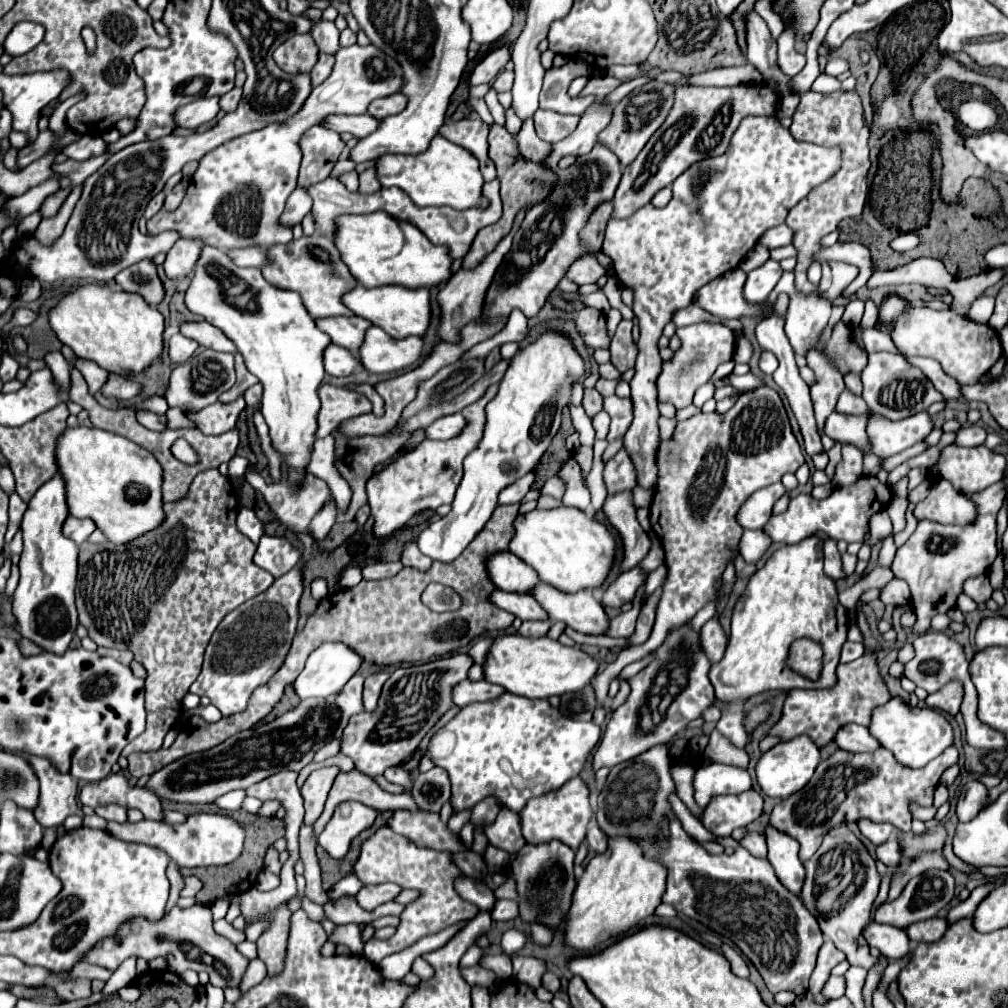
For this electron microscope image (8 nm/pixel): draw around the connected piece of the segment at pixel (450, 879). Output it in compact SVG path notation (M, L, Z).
M389 826L379 828L371 838L367 838L361 846L361 856L353 870L363 884L383 884L383 882L395 882L401 888L415 888L421 892L421 898L411 902L405 912L401 914L401 924L393 938L389 940L370 939L365 944L363 958L369 958L375 966L391 954L401 952L403 948L415 944L419 938L437 934L439 930L457 924L461 920L471 920L477 916L479 908L465 902L453 888L455 878L463 876L459 868L453 864L449 852L437 852L427 848L417 848L411 840L405 836L395 834Z

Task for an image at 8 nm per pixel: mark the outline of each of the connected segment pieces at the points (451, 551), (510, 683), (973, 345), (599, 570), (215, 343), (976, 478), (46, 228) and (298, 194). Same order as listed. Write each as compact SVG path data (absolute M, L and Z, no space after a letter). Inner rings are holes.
M555 332L543 334L531 346L525 346L521 352L517 352L513 356L511 366L507 368L507 372L499 384L497 396L487 404L487 410L485 410L487 422L485 422L483 438L477 444L477 448L465 458L465 474L463 474L461 484L455 492L451 512L443 518L431 522L417 538L417 546L421 548L421 554L429 556L431 560L453 562L467 548L467 544L483 530L483 526L491 518L493 510L497 508L499 492L505 486L513 484L517 478L521 478L521 474L527 474L533 466L537 466L539 458L545 454L553 436L559 430L561 412L569 404L569 398L571 398L571 384L575 380L581 380L583 376L585 376L585 364L581 360L581 356L575 352L569 338L555 334Z
M519 632L499 634L493 638L493 644L485 656L483 674L491 684L503 686L507 692L527 698L549 698L561 696L565 692L583 690L597 672L597 662L579 648L569 648L551 640L541 638L523 638Z
M911 308L903 312L897 320L893 342L903 354L909 356L927 356L937 360L945 374L955 378L961 384L977 384L981 376L985 376L995 362L1001 358L1003 348L999 334L981 322L973 322L967 316L953 314L953 310L929 310L929 308Z
M559 506L551 510L533 510L523 516L517 514L509 550L529 564L541 582L565 592L577 592L581 588L597 588L603 584L615 558L617 538L607 524L597 522L587 512Z
M187 322L181 326L181 334L189 336L193 340L197 340L201 346L217 350L217 352L229 352L229 354L237 354L237 348L233 346L233 342L215 326L211 326L209 322Z
M947 446L939 462L929 468L933 478L945 478L955 490L983 490L983 482L999 482L1005 476L1005 458L985 446Z
M79 184L75 190L71 190L71 194L67 196L67 200L65 200L65 204L61 206L61 210L59 210L57 216L45 218L45 220L39 222L39 226L37 226L37 230L33 232L33 236L35 236L41 244L53 244L53 242L63 234L65 224L67 224L73 208L75 208L79 196L81 196L81 190L83 190L83 184Z
M297 186L297 188L293 190L293 194L289 196L289 200L287 200L287 208L285 208L283 216L281 216L281 224L285 224L285 226L295 226L297 222L303 220L303 216L305 216L309 210L311 210L311 198L309 198L309 194L307 194L307 188Z

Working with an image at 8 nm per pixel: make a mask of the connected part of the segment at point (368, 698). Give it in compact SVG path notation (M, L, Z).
M377 672L377 674L367 676L365 688L363 688L363 706L365 706L367 712L375 710L379 694L381 694L381 688L387 682L387 678L389 678L389 672Z

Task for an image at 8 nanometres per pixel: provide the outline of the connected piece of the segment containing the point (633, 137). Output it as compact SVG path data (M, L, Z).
M649 82L641 88L635 88L629 96L625 96L613 110L613 118L611 124L599 134L599 142L609 146L609 150L613 150L613 154L617 154L621 166L629 166L637 154L643 150L643 146L647 144L647 140L653 136L653 132L665 122L669 108L673 104L673 84L665 84L665 82Z

